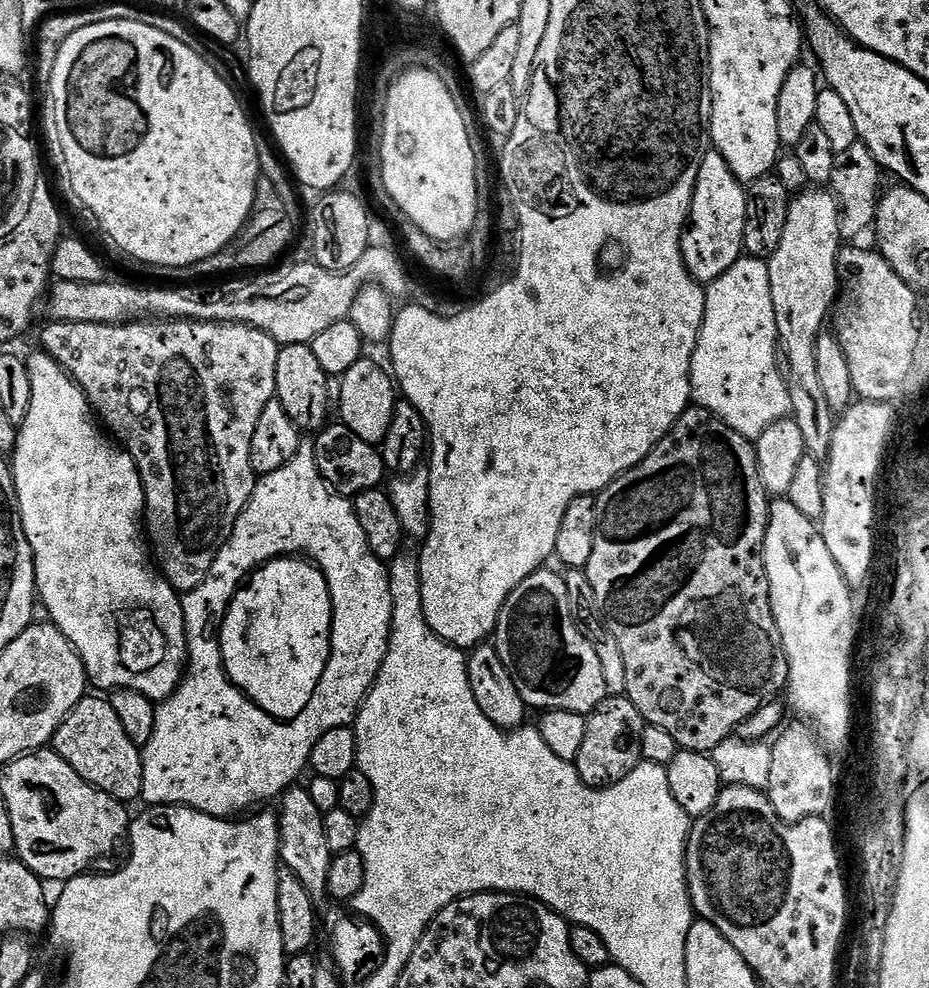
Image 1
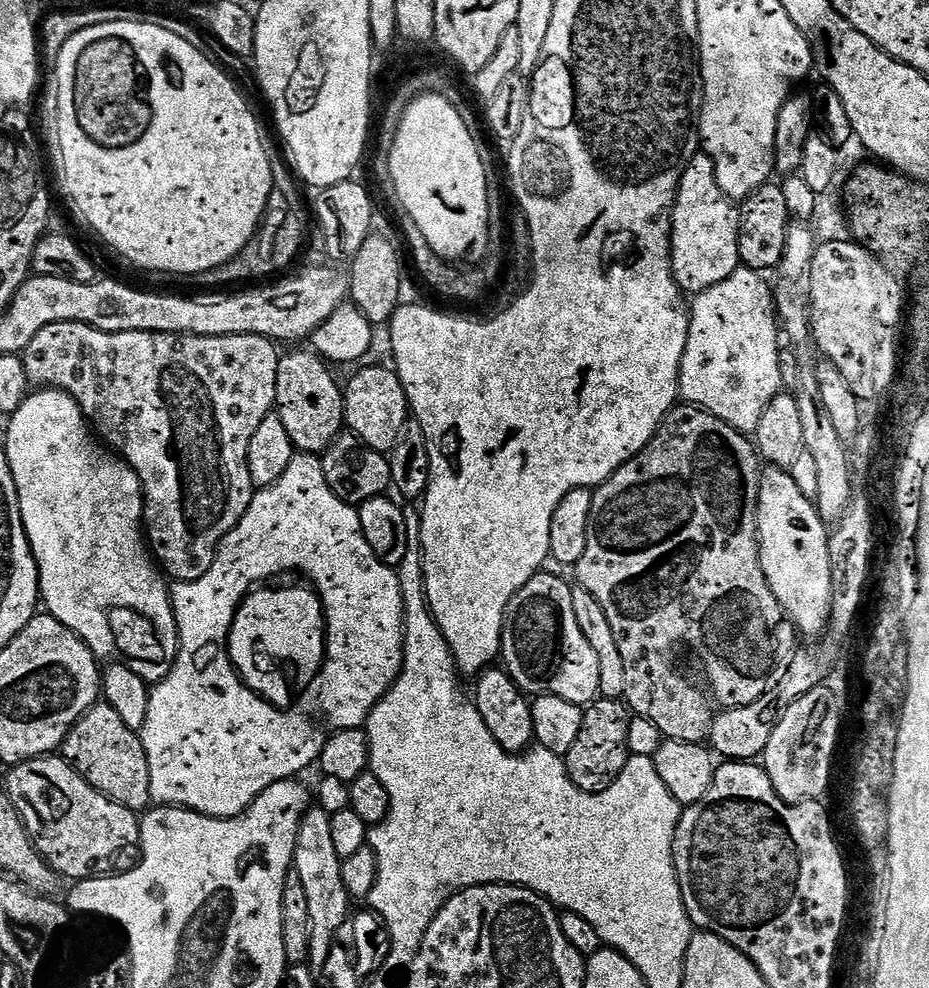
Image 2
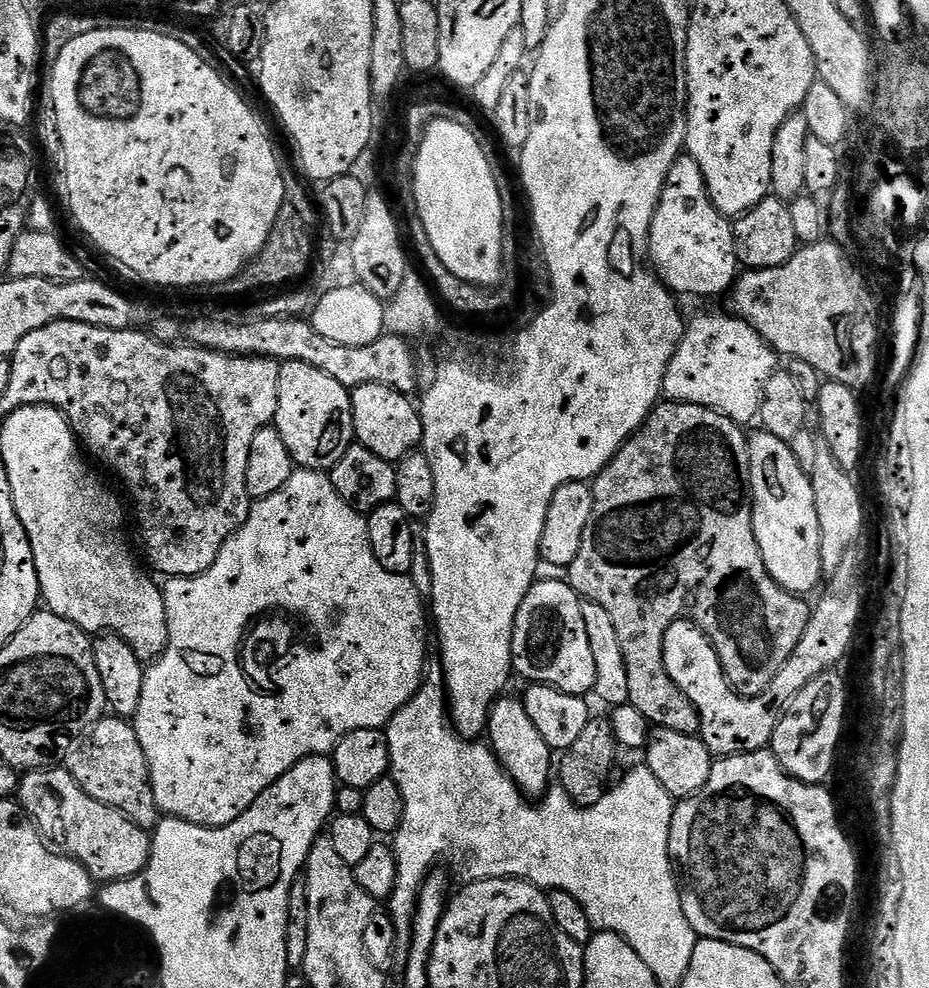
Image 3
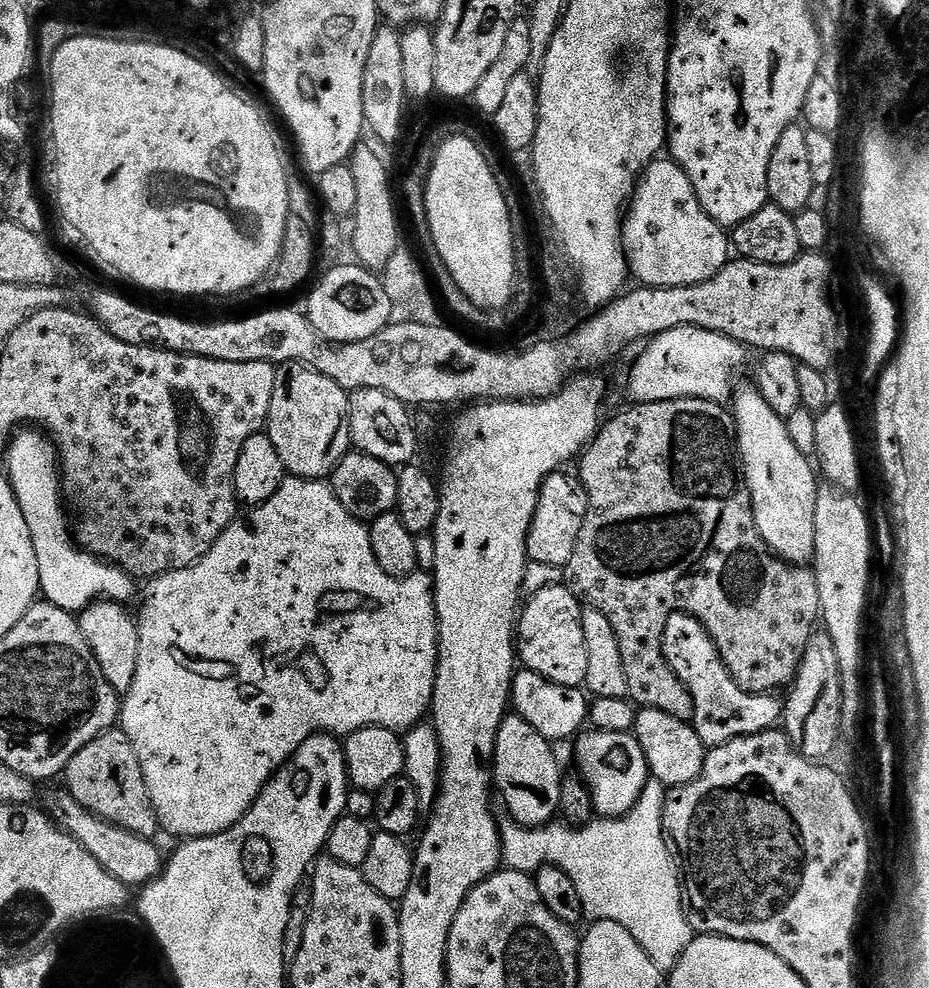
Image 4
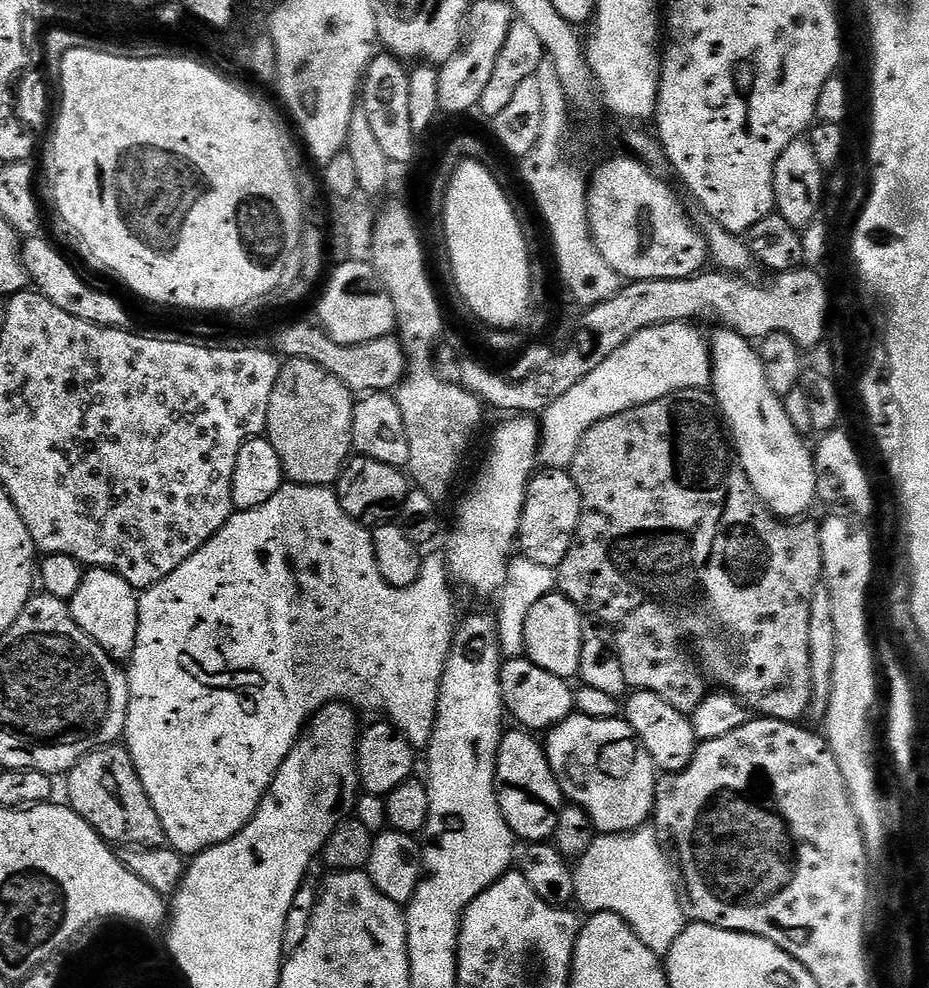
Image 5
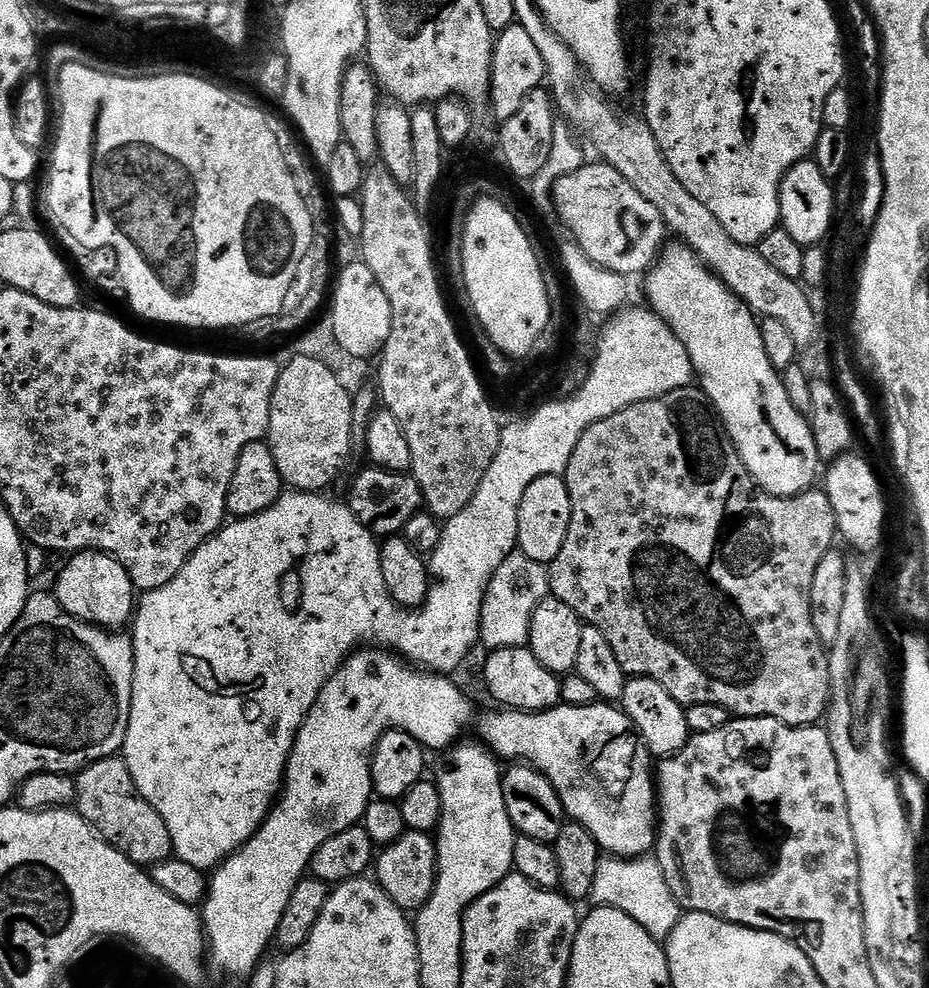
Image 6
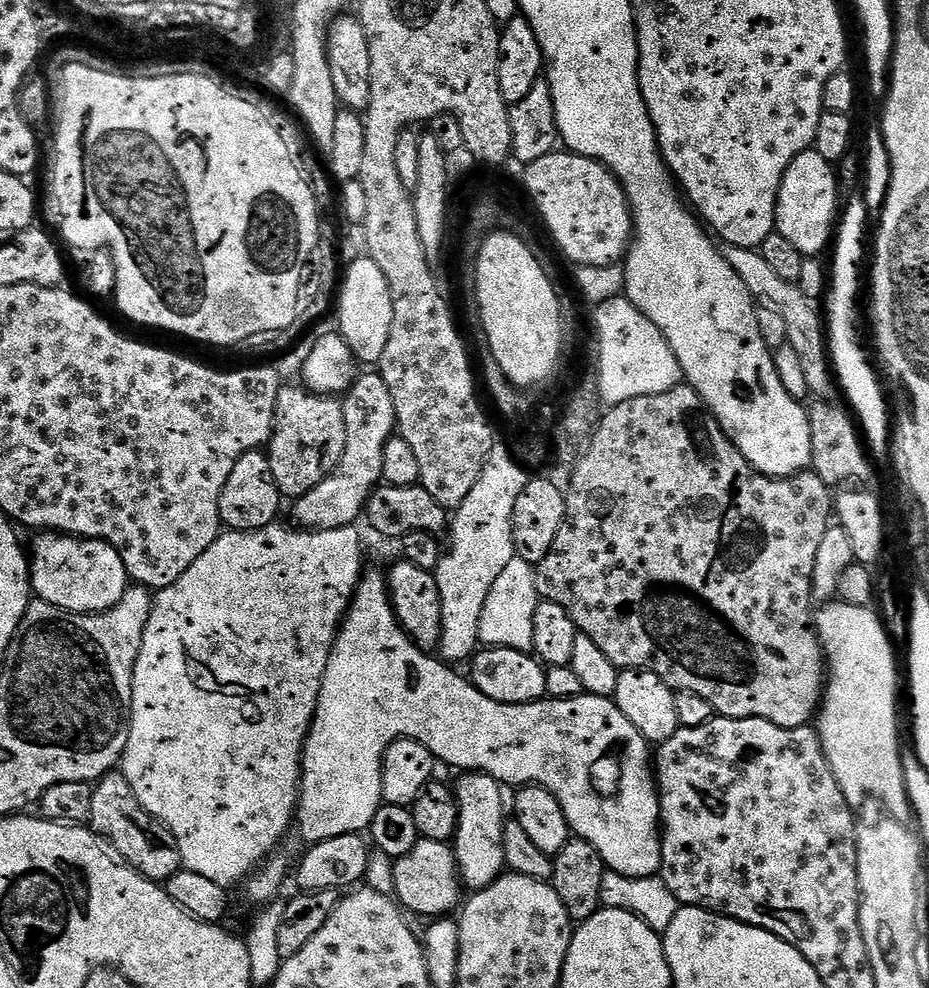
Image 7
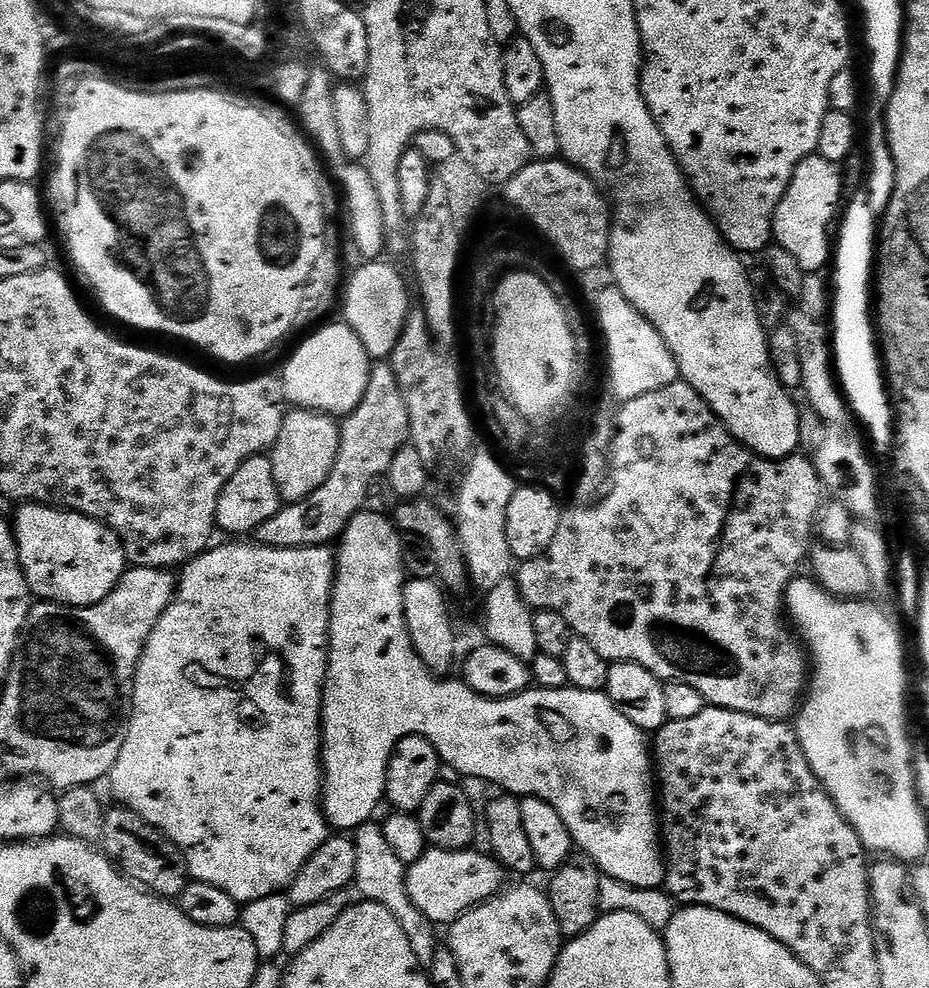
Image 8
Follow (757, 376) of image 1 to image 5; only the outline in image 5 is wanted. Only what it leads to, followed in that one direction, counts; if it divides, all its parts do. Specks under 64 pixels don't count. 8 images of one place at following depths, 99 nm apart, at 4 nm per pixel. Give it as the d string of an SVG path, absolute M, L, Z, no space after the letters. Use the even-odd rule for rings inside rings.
M691 323L682 324L659 324L653 328L642 330L630 338L598 370L586 374L578 386L573 386L571 390L566 390L558 402L550 405L542 413L542 423L540 424L540 446L538 449L538 460L540 460L545 469L548 470L568 470L571 469L574 462L574 454L578 454L578 446L590 430L598 422L610 418L614 414L622 414L634 406L642 406L654 402L663 396L669 396L681 390L690 390L691 388L707 389L712 383L712 353L706 338L700 334L699 327Z

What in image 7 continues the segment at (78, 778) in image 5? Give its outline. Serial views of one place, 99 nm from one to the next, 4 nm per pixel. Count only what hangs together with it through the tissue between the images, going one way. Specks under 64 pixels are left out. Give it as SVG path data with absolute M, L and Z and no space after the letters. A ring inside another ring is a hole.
M113 770L95 781L88 815L90 827L101 841L110 845L111 851L128 867L141 872L147 880L166 882L182 871L182 854L174 834L162 822L158 822L138 802L130 782L126 782L123 771Z

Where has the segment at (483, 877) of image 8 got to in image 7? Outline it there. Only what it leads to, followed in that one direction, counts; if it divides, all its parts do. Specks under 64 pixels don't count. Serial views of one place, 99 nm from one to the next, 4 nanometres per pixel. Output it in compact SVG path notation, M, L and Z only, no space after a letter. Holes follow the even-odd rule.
M422 838L416 843L414 850L410 850L410 854L395 860L393 882L395 899L401 909L409 913L417 912L420 916L428 916L427 918L444 918L455 913L461 903L462 881L456 862L456 853L442 840Z

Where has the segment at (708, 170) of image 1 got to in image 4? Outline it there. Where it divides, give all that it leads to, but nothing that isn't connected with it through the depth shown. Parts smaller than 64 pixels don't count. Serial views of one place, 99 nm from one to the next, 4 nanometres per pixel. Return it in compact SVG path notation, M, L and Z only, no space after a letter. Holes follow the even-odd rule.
M657 158L652 161L640 177L636 192L626 209L624 217L624 254L628 257L631 275L636 276L646 288L678 288L694 286L714 278L729 263L730 236L725 229L706 214L690 178L675 160Z

